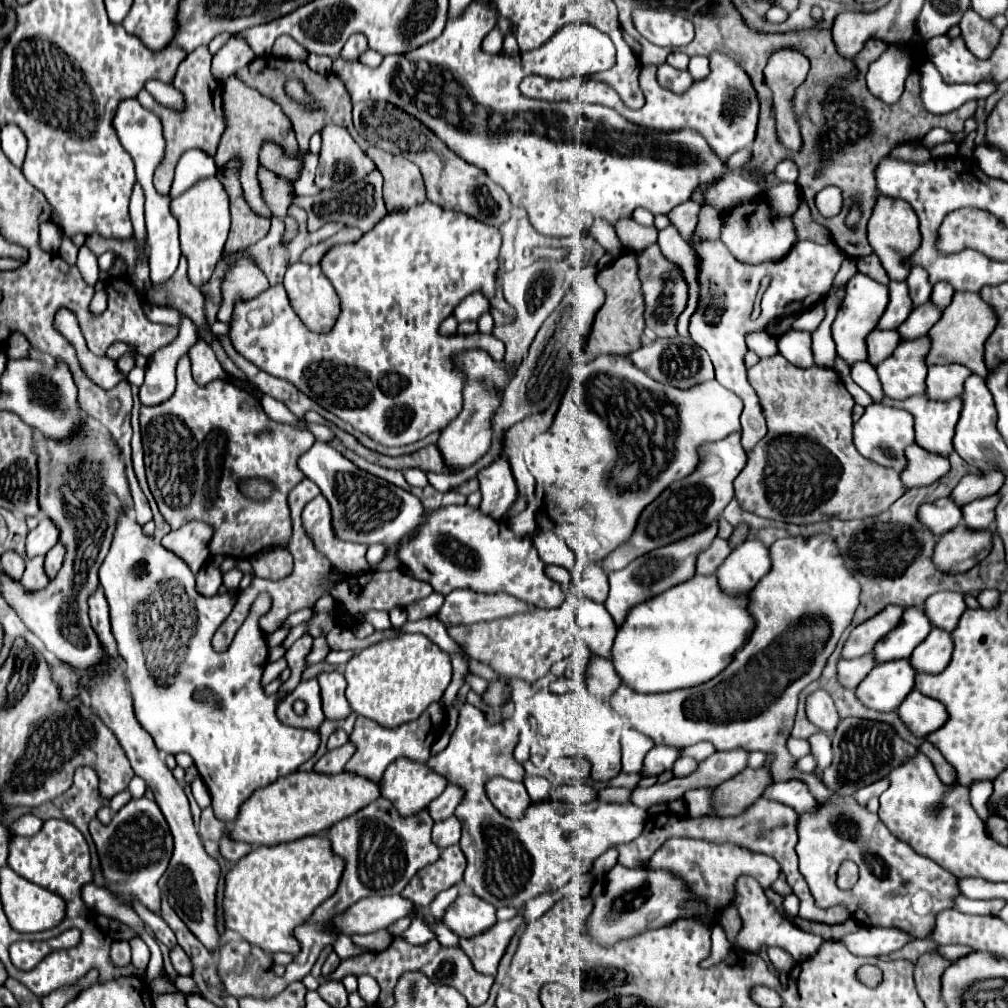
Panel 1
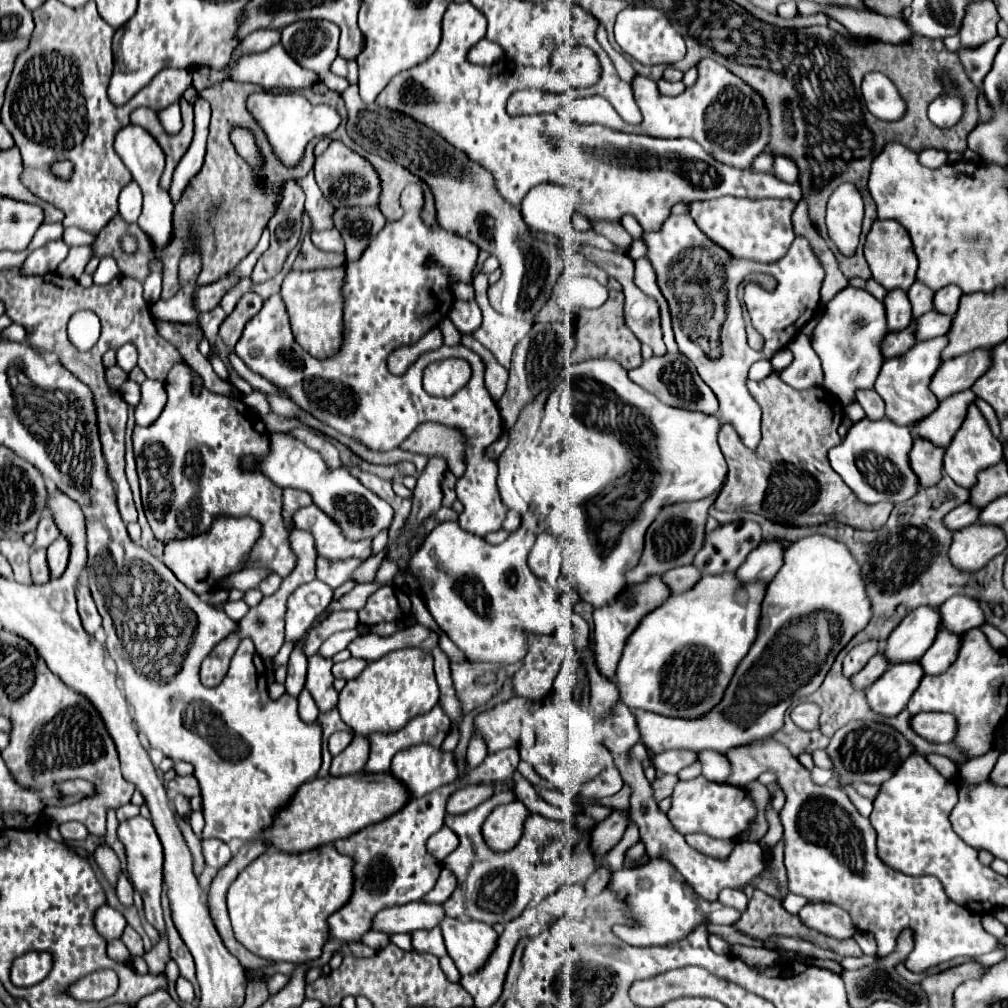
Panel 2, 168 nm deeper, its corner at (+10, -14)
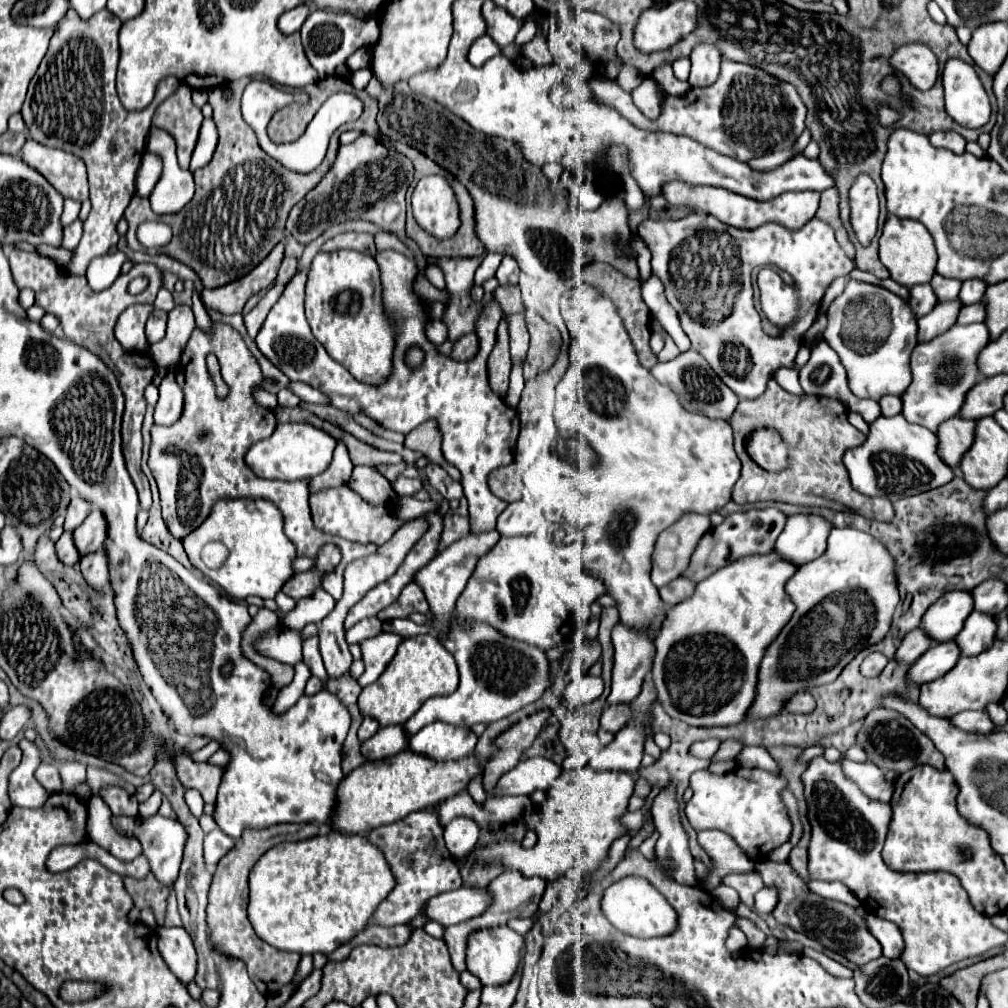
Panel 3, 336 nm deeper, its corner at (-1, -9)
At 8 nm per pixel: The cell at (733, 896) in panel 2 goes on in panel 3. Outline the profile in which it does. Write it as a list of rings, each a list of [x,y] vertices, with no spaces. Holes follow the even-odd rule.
[[[718,885],[718,887],[712,891],[712,895],[718,899],[718,903],[720,903],[722,907],[728,907],[728,911],[734,911],[734,909],[738,907],[738,903],[740,903],[738,891],[732,889],[732,887],[728,887],[728,885]]]

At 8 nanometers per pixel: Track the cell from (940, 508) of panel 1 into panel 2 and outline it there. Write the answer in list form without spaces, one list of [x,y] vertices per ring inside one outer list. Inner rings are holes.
[[[965,502],[945,516],[945,524],[949,530],[961,530],[965,526],[975,524],[979,520],[979,512],[981,512],[981,508],[977,508],[971,502]]]

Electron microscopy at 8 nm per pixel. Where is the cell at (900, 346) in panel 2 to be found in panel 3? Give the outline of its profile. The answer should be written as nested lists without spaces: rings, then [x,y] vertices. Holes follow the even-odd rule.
[[[946,301],[946,303],[938,303],[928,315],[920,317],[918,319],[918,341],[928,341],[948,331],[956,323],[960,307],[962,307],[960,301]]]

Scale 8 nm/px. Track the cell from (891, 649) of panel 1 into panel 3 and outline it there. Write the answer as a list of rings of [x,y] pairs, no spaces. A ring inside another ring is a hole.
[[[948,591],[922,617],[922,629],[936,643],[952,641],[972,613],[970,591]]]

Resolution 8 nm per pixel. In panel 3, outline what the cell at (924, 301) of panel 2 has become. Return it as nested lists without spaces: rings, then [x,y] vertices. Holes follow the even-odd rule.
[[[934,275],[932,281],[930,281],[930,285],[932,285],[932,289],[936,291],[938,301],[944,303],[944,301],[954,301],[954,299],[958,299],[962,281],[958,281],[958,279],[946,279],[946,277],[942,277],[942,275]]]

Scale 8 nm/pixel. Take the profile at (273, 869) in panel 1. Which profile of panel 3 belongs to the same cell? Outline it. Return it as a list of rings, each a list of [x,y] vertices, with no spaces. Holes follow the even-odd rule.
[[[328,831],[296,843],[280,843],[268,849],[248,877],[248,919],[260,939],[280,951],[294,951],[300,955],[324,953],[330,955],[336,947],[350,941],[364,929],[378,907],[378,903],[394,887],[390,867],[378,847],[368,843],[364,835],[348,835],[344,831]]]

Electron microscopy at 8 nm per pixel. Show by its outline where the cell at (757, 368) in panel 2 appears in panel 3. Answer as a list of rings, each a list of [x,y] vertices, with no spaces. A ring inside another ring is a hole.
[[[780,367],[774,371],[774,379],[786,389],[786,391],[792,391],[792,393],[798,393],[802,395],[802,387],[798,383],[798,367]]]

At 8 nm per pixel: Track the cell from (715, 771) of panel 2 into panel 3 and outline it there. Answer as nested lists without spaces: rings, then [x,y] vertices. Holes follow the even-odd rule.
[[[744,747],[740,755],[736,755],[738,767],[758,767],[758,769],[768,769],[768,771],[778,771],[778,763],[770,757],[770,753],[764,747]]]

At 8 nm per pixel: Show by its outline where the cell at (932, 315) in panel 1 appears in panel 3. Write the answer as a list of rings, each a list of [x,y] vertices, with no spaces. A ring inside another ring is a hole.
[[[974,303],[966,305],[960,309],[956,323],[958,325],[970,325],[970,323],[980,323],[984,321],[984,303]]]

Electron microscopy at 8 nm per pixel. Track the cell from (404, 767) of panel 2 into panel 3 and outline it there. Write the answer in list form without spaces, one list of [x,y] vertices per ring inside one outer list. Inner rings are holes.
[[[432,723],[432,727],[424,727],[416,735],[412,735],[408,749],[416,755],[440,763],[440,761],[458,761],[472,755],[474,745],[476,735],[470,729],[446,723]]]

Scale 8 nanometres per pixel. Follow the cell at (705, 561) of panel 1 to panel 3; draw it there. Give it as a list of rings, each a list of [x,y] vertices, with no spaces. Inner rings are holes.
[[[680,575],[680,579],[674,579],[672,583],[668,583],[660,589],[660,597],[666,603],[666,607],[672,607],[672,605],[684,601],[686,597],[690,597],[694,593],[694,589],[696,589],[696,583],[692,583],[692,579],[684,579]]]

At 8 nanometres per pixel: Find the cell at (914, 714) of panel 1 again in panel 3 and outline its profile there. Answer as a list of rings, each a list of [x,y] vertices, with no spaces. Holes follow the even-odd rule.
[[[962,711],[952,715],[948,721],[968,733],[990,733],[994,729],[994,723],[990,725],[990,717],[984,711]]]

